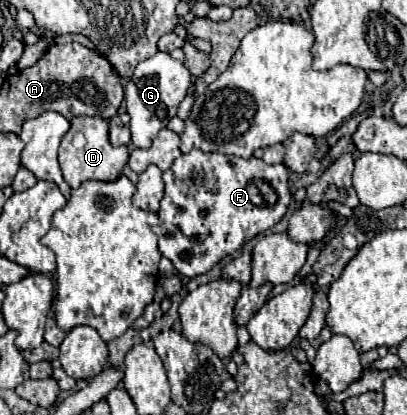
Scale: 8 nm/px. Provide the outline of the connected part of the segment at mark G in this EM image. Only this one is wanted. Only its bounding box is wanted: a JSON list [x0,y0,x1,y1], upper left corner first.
[125,51,191,149]

